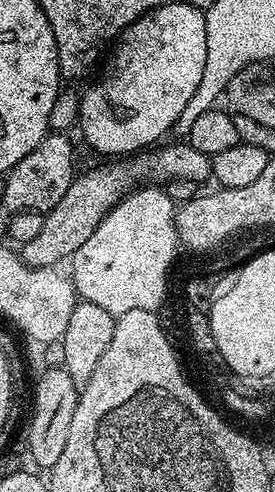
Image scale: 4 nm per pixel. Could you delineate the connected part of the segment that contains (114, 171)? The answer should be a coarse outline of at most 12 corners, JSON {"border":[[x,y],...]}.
{"border":[[165,142],[77,174],[39,234],[31,267],[56,267],[137,184],[212,179],[211,158]]}

